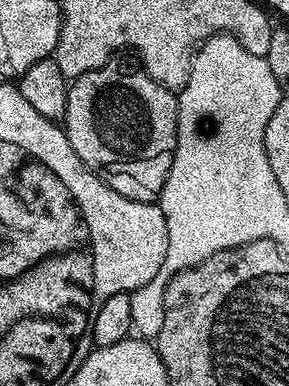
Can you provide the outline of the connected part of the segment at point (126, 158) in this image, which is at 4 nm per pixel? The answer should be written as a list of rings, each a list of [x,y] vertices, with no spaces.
[[[113,57],[98,69],[87,71],[86,74],[71,80],[62,126],[74,153],[78,153],[81,161],[101,181],[110,185],[110,189],[139,203],[155,203],[159,200],[160,190],[164,188],[176,152],[180,108],[177,96],[170,88],[151,79],[143,66],[135,66],[123,63],[120,57]]]

